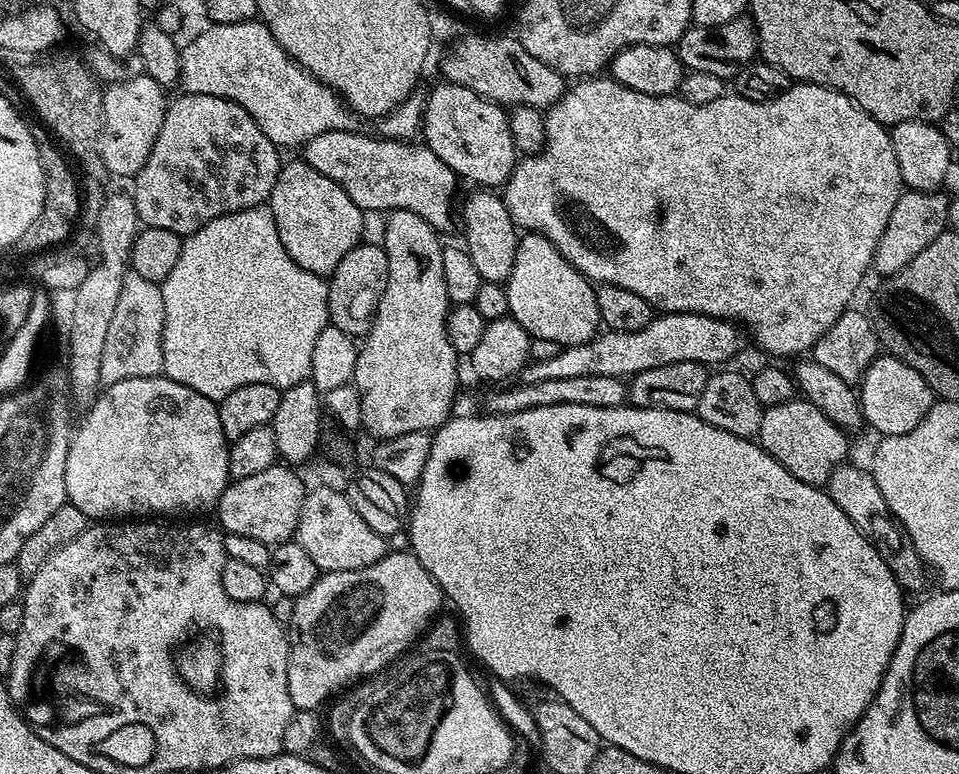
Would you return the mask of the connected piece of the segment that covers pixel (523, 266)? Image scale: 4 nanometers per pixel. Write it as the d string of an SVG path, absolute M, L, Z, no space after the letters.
M528 232L517 239L514 270L510 270L506 287L510 298L510 315L528 331L531 339L547 338L549 342L558 342L561 346L567 346L590 342L601 331L602 325L593 281L587 280L578 269L570 266L570 262L562 258L562 254L545 236Z

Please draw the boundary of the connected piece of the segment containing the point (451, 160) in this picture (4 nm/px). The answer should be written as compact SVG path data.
M440 82L432 93L427 93L422 140L461 181L469 180L472 186L484 190L499 189L516 168L518 153L510 134L508 112L474 94L474 90L466 90L466 86Z

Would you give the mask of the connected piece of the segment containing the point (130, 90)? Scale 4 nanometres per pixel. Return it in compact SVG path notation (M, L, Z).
M143 74L129 75L103 89L103 139L99 153L112 176L134 178L138 170L146 166L146 158L150 158L150 150L154 150L158 130L162 130L162 118L169 106L164 96L166 89Z

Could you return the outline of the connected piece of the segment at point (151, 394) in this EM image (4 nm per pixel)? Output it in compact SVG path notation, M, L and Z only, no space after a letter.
M159 374L152 377L126 378L122 382L114 382L105 387L95 400L91 401L84 421L72 433L68 441L66 454L66 490L67 503L78 506L82 514L86 514L92 522L112 522L117 518L192 518L195 512L215 509L221 494L228 489L230 477L228 475L228 450L230 442L222 430L222 418L217 401L206 398L206 394L198 394L198 390L190 390L190 386L182 386L182 382L174 382L168 376Z

